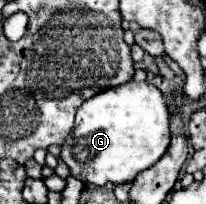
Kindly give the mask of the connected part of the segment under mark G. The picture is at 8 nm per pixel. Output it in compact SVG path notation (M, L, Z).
M131 80L103 90L79 106L73 134L65 140L61 158L69 166L69 172L81 182L91 182L95 186L107 182L131 184L139 172L151 168L153 162L167 152L171 142L169 124L169 102L161 90L147 80Z

